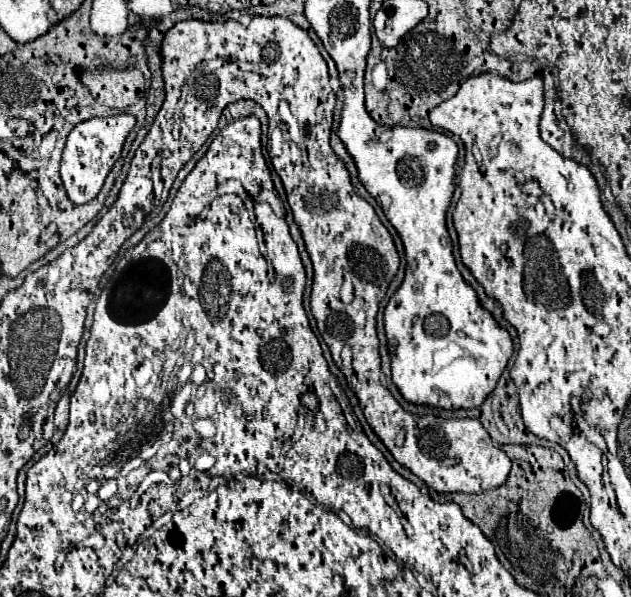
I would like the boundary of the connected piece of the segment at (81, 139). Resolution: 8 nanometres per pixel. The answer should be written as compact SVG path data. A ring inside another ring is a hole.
M118 113L118 115L112 115L112 117L88 119L88 121L76 125L70 131L64 153L62 153L60 175L62 175L66 193L68 193L72 203L84 205L84 203L92 201L98 195L106 175L110 173L116 159L120 157L122 145L124 145L126 137L128 137L128 131L134 127L134 123L136 123L136 119L132 115Z

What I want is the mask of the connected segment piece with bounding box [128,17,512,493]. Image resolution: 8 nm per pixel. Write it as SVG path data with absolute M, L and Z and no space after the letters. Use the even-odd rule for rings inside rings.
M252 17L248 27L234 19L226 19L222 23L186 19L178 21L164 33L160 55L166 101L158 111L146 139L136 149L128 175L148 175L148 171L152 171L152 161L164 149L168 149L170 155L162 161L160 177L176 179L182 165L206 143L210 133L216 129L222 109L230 101L254 99L260 103L268 113L270 127L280 127L284 135L284 151L280 157L274 157L272 163L284 183L294 221L302 231L306 249L314 263L310 307L318 321L318 331L330 347L332 357L340 369L342 347L350 345L354 351L352 369L356 383L350 379L348 383L360 401L366 421L390 449L394 459L408 467L424 483L434 483L430 485L434 491L484 493L504 485L512 461L502 449L494 447L488 431L484 431L478 419L442 419L434 415L414 415L404 411L392 393L380 383L376 313L390 281L398 273L400 257L392 235L378 219L374 207L356 195L346 165L330 147L336 95L330 87L328 65L308 33L286 17ZM204 61L204 71L196 71L196 65ZM224 63L228 63L228 71L224 71ZM184 81L188 81L190 91L196 91L196 95L192 95L192 99L196 99L196 119L184 119L184 123L180 123L180 139L176 141L172 137L174 107L180 99L180 87ZM286 107L298 125L296 131L286 131L288 125L280 115L280 109ZM362 249L374 249L364 251L364 263ZM356 263L358 271L354 271ZM344 273L356 273L356 281L360 281L356 299L350 305L342 303L338 293L344 281Z

